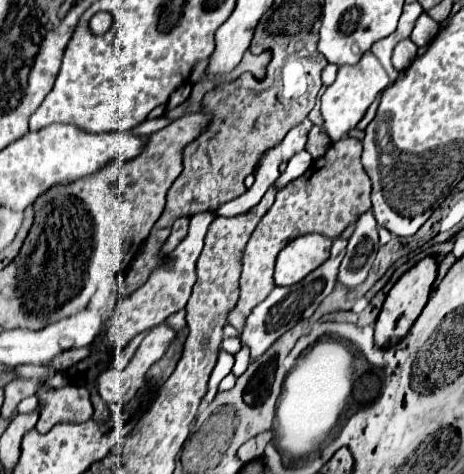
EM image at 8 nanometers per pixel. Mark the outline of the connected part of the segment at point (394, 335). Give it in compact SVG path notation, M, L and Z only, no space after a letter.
M429 256L429 258L423 258L419 264L415 264L409 272L405 272L397 280L397 284L391 288L391 292L383 304L383 310L377 318L377 324L375 324L375 344L379 348L395 346L403 336L407 336L409 328L415 324L417 316L421 314L421 310L425 308L425 304L429 300L435 278L437 278L437 260Z

